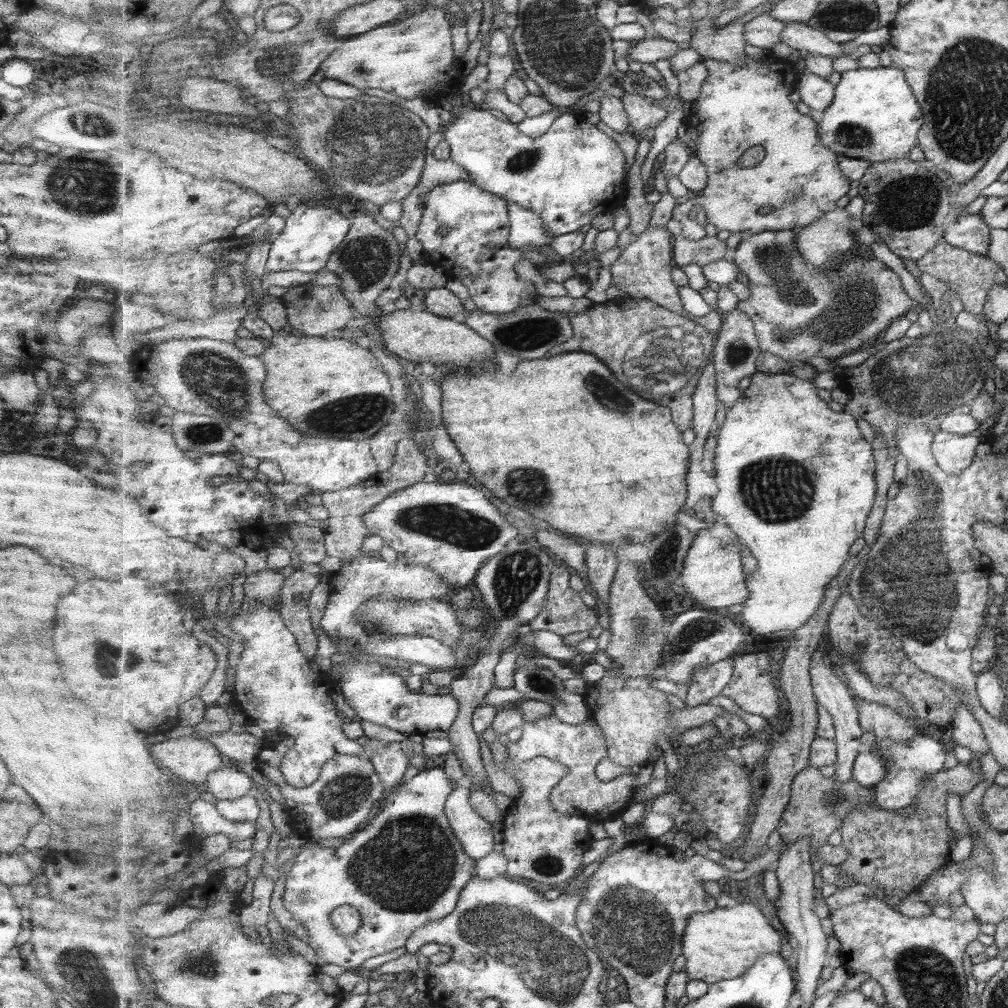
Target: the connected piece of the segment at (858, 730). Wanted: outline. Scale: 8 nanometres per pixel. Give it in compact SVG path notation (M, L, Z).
M823 645L813 654L811 660L810 673L812 676L812 685L814 686L815 696L818 702L826 708L832 717L836 736L834 740L838 744L838 759L837 759L837 772L836 778L839 784L843 785L849 782L854 775L854 766L857 757L863 752L862 736L864 734L863 727L859 724L859 707L857 707L855 694L848 688L848 685L842 680L836 667L827 668L823 655L827 653L826 646Z

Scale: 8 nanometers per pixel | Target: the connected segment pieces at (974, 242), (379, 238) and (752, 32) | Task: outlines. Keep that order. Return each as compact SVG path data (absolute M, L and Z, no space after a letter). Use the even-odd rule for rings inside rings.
M981 213L967 214L949 222L943 240L973 254L988 256L991 230Z
M365 211L355 212L352 216L352 226L347 238L339 245L337 251L331 256L325 270L334 272L341 278L340 288L346 293L361 316L371 316L371 312L378 310L375 300L381 296L383 290L387 290L397 276L401 268L403 248L399 240L393 236L389 229L381 224Z
M763 13L746 24L747 42L763 50L771 49L781 40L781 33L787 23L773 18L770 13Z

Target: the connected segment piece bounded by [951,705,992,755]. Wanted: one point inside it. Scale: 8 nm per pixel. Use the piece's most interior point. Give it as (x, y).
(966, 730)

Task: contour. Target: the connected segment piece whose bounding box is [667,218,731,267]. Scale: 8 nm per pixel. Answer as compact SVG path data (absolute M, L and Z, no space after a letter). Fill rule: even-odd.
M674 218L668 222L667 228L674 237L674 264L677 267L687 264L699 264L705 267L707 264L731 256L725 239L719 240L717 236L711 236L705 243L689 240L683 232L683 224Z

